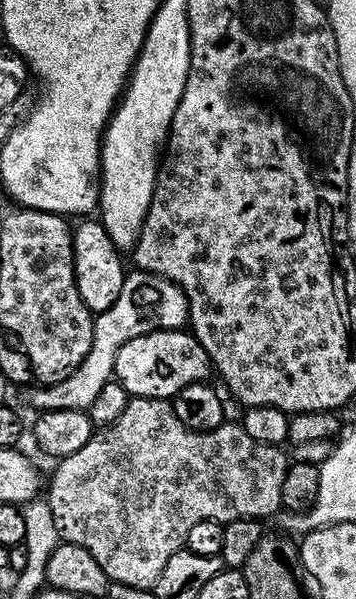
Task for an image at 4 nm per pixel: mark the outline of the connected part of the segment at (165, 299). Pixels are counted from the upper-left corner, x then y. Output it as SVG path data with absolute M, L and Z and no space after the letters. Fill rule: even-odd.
M127 272L124 287L120 295L116 295L116 303L112 303L108 311L95 316L92 347L88 355L84 355L80 367L76 367L72 375L54 385L31 388L31 407L38 413L89 410L90 404L94 402L104 383L108 383L114 377L116 355L120 347L124 347L124 343L145 333L154 333L158 329L185 330L189 320L190 302L186 300L186 293L177 283L167 277L157 277L154 273Z

